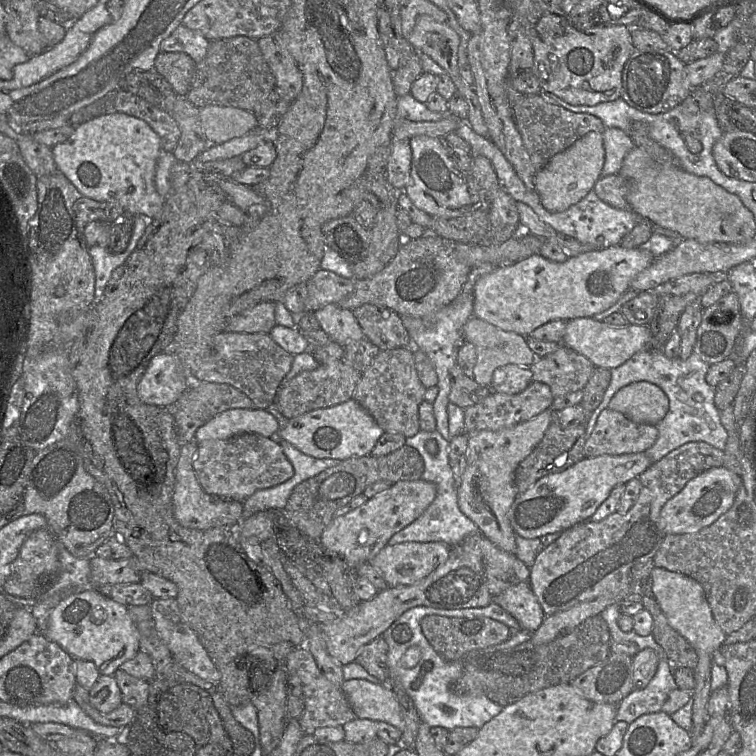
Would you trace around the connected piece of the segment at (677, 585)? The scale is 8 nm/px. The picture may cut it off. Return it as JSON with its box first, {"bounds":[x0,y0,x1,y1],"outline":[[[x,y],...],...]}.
{"bounds":[651,567,726,741],"outline":[[[654,567],[651,571],[654,598],[666,615],[669,624],[681,634],[694,648],[698,655],[695,671],[696,688],[693,692],[692,731],[693,741],[701,736],[710,719],[707,705],[712,693],[711,667],[719,650],[725,643],[726,634],[713,617],[703,587],[696,580],[679,572]]]}

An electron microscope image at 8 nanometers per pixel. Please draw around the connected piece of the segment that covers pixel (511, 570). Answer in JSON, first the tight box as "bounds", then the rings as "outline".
{"bounds":[459,532,530,596],"outline":[[[480,532],[466,537],[459,545],[464,551],[480,557],[492,596],[521,582],[529,582],[530,568],[515,554],[503,551]]]}

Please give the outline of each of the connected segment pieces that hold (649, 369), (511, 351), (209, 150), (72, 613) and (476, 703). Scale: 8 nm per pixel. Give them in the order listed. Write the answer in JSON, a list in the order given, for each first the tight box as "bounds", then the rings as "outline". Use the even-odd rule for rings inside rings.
[{"bounds":[585,347,728,463],"outline":[[[646,347],[636,352],[622,365],[610,369],[610,383],[601,403],[588,418],[585,440],[591,435],[600,413],[608,407],[611,398],[620,388],[633,382],[647,381],[659,386],[669,399],[667,414],[655,425],[658,429],[658,438],[652,447],[644,451],[652,463],[659,461],[672,450],[688,442],[703,441],[724,451],[728,432],[721,424],[719,410],[714,404],[715,387],[710,386],[705,379],[709,367],[709,364],[703,362],[694,353],[682,360],[667,358],[662,349]]]},{"bounds":[463,316,538,387],"outline":[[[474,316],[463,326],[463,342],[469,342],[475,346],[477,361],[473,369],[473,379],[478,384],[486,387],[490,387],[493,372],[496,368],[507,364],[529,368],[538,358],[527,345],[525,336],[516,332],[504,331]]]},{"bounds":[195,128,276,163],"outline":[[[256,128],[250,133],[231,139],[227,142],[208,145],[195,161],[200,163],[240,157],[245,152],[252,150],[264,142],[274,142],[276,129],[261,130]]]},{"bounds":[44,588,139,676],"outline":[[[97,588],[86,589],[62,600],[52,611],[44,632],[74,659],[92,661],[99,674],[111,676],[125,661],[139,652],[139,636],[127,606],[102,595]]]},{"bounds":[381,602,520,731],"outline":[[[493,602],[485,607],[463,609],[439,609],[417,606],[405,611],[381,636],[388,646],[387,667],[389,670],[389,678],[402,686],[413,701],[422,722],[426,723],[430,728],[443,727],[449,731],[456,727],[475,727],[480,729],[492,718],[497,716],[503,710],[503,707],[482,695],[456,694],[452,691],[452,683],[462,676],[463,659],[446,661],[433,649],[425,638],[420,624],[421,620],[428,615],[448,618],[485,616],[504,623],[512,631],[520,630],[520,625],[510,613]],[[403,624],[409,626],[412,636],[406,643],[397,643],[392,637],[392,630],[397,625]],[[410,646],[418,646],[421,651],[421,657],[414,667],[408,669],[401,666],[400,659]]]}]

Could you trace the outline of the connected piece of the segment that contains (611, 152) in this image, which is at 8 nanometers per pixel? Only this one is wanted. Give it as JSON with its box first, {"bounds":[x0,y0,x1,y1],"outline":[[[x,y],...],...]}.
{"bounds":[601,128,635,177],"outline":[[[606,128],[602,136],[605,162],[601,177],[618,174],[623,159],[635,145],[628,133],[619,128]]]}

